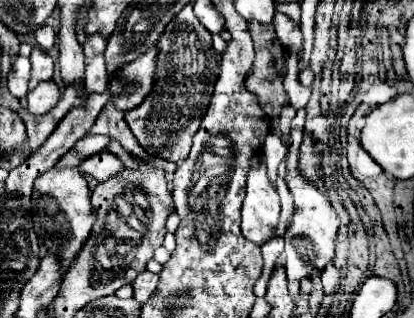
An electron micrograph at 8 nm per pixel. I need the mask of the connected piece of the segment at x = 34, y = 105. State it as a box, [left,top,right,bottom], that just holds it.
[27,81,61,115]

